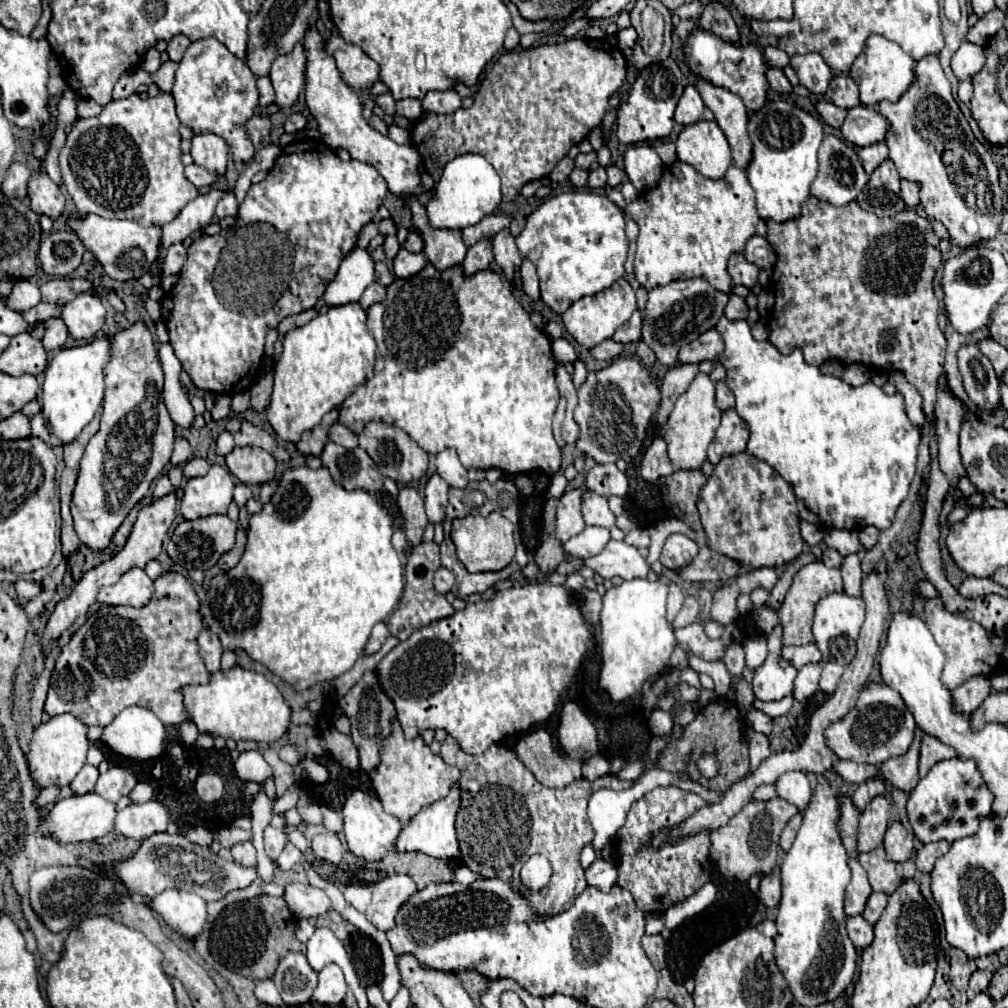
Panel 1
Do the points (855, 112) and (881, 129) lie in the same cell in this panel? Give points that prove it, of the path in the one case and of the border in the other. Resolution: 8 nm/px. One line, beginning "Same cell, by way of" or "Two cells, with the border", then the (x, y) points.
Same cell, by way of (874, 119)

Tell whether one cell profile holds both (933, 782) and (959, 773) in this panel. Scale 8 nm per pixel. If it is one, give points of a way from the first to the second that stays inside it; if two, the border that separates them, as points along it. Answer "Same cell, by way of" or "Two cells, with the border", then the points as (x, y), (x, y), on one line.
Same cell, by way of (946, 782)

